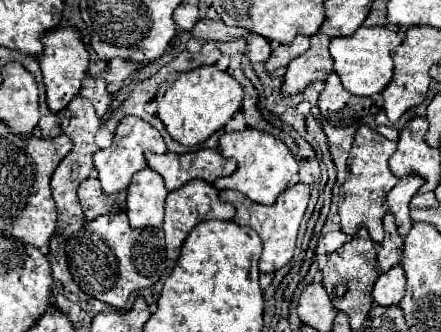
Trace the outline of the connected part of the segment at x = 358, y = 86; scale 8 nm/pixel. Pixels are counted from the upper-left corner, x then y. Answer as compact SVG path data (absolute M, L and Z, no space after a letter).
M360 27L348 37L336 37L330 43L330 55L334 59L334 71L342 79L342 85L352 95L364 95L372 97L376 93L382 93L386 85L392 81L392 57L390 51L402 43L402 37L398 31L390 27Z

